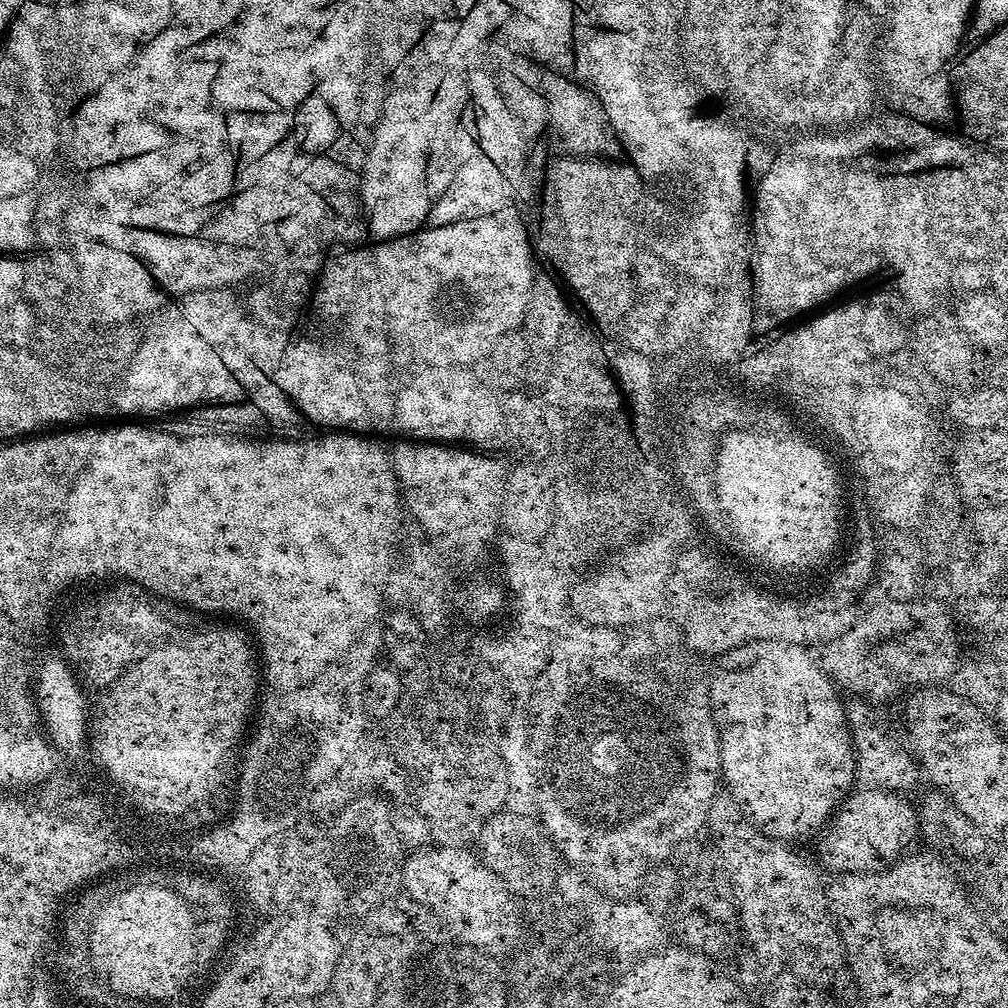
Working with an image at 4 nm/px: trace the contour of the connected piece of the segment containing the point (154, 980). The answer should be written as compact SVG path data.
M130 886L114 892L96 910L90 930L90 954L96 974L117 996L125 996L134 1002L140 1000L168 1000L184 988L192 976L196 964L196 931L194 918L182 902L182 898L171 886Z

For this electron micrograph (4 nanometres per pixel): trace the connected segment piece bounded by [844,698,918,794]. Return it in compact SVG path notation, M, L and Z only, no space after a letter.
M852 698L844 704L844 716L848 719L848 733L852 736L852 751L856 753L855 783L862 788L886 790L908 794L916 784L918 764L913 753L900 744L880 725L873 705L864 698Z

